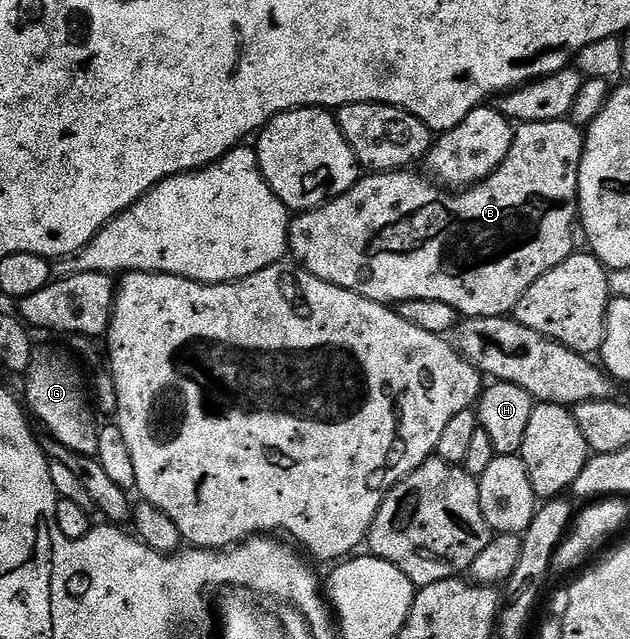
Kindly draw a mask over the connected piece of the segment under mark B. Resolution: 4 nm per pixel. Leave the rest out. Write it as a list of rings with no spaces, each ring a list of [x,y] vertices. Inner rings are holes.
[[[571,119],[547,121],[546,123],[523,123],[515,130],[512,146],[506,159],[485,181],[463,191],[449,191],[433,183],[423,172],[393,171],[391,173],[372,173],[357,180],[350,191],[338,195],[334,200],[320,205],[316,209],[305,209],[291,218],[288,227],[289,254],[308,273],[326,283],[334,283],[346,291],[354,291],[371,301],[381,301],[383,305],[395,306],[401,301],[429,301],[438,299],[438,303],[450,303],[461,318],[469,317],[506,317],[515,310],[518,299],[526,295],[534,279],[542,279],[546,271],[558,267],[572,252],[578,237],[578,202],[580,200],[580,164],[584,154],[585,130]]]

